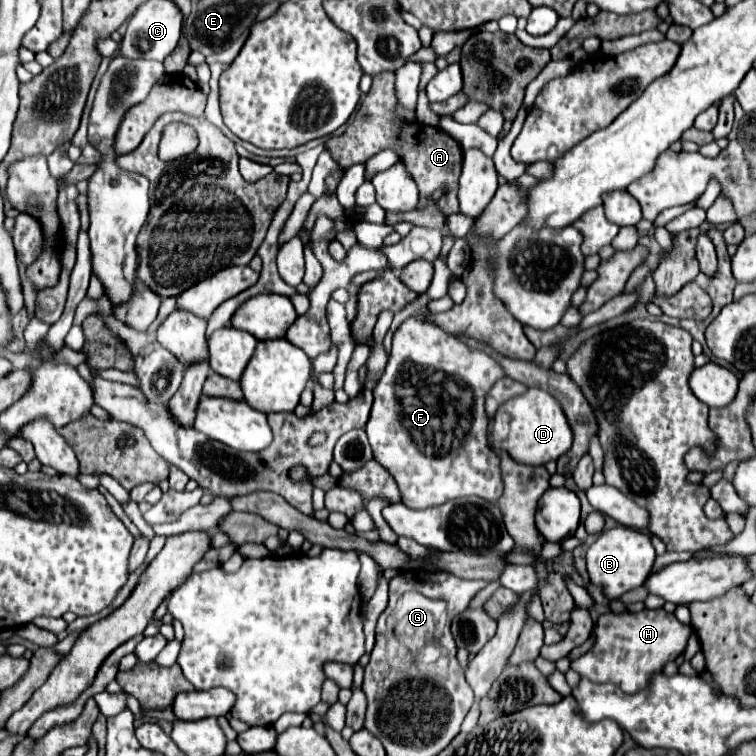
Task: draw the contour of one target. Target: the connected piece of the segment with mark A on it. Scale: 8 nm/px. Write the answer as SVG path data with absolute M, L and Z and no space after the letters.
M394 72L378 74L374 78L374 84L372 84L370 92L366 94L362 106L358 108L354 122L346 128L346 132L342 136L328 138L326 148L342 166L352 166L352 164L358 164L358 162L366 162L370 156L378 154L380 150L394 148L400 154L400 158L404 160L406 170L410 172L410 176L418 184L418 190L420 190L418 208L424 204L426 196L430 196L432 192L444 188L444 202L440 202L440 208L442 208L444 214L454 214L458 210L456 192L458 192L458 176L460 176L460 168L462 168L462 148L454 138L450 138L440 128L422 126L422 124L420 126L412 124L412 126L394 128L390 124L394 106L397 104L394 82L396 82Z

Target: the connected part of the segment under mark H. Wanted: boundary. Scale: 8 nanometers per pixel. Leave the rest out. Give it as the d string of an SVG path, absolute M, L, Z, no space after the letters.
M664 608L642 610L638 614L602 614L594 628L596 646L584 656L572 660L572 668L592 682L614 682L624 692L632 694L646 688L652 672L662 670L670 660L676 660L684 652L692 628L682 624L674 614L668 614Z

